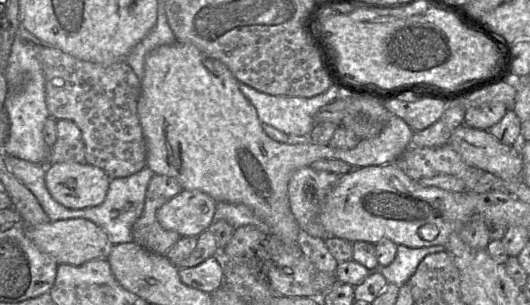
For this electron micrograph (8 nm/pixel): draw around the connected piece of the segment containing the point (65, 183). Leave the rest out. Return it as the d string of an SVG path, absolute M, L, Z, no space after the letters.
M61 162L46 166L47 190L55 201L69 209L102 204L110 181L102 169L87 163Z

